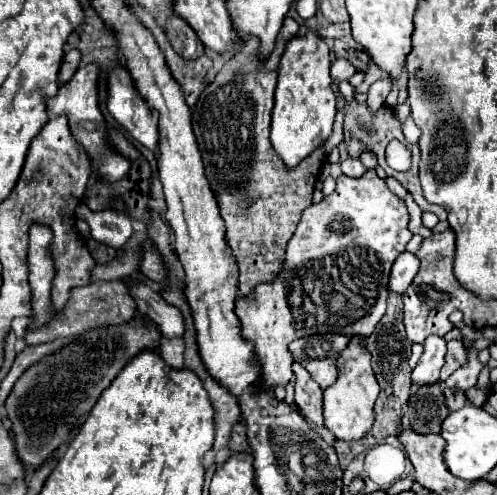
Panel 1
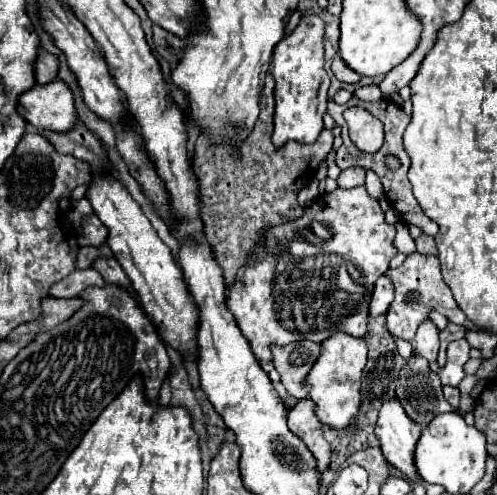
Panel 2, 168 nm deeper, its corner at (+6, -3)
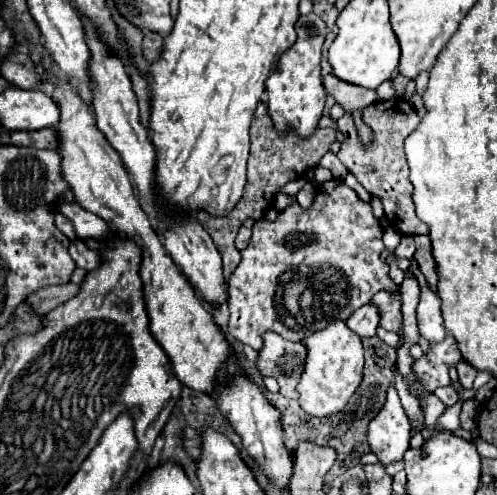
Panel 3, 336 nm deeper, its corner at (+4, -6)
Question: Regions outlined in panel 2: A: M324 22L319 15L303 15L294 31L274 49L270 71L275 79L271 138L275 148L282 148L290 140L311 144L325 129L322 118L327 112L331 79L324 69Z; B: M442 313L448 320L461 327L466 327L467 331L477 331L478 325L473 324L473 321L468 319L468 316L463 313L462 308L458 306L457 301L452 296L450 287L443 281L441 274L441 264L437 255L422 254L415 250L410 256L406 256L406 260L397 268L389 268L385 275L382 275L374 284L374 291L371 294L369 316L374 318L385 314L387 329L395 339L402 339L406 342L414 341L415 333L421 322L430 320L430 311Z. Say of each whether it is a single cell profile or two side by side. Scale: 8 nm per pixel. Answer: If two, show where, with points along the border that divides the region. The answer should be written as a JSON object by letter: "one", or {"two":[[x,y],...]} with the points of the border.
{"A":"one","B":{"two":[[385,275],[393,282],[394,288],[393,299],[385,314]]}}

